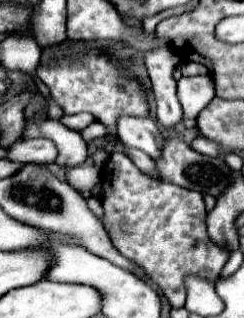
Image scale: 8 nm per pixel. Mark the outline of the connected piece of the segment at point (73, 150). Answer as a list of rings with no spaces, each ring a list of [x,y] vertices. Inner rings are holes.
[[[38,120],[26,122],[24,138],[48,138],[58,146],[56,162],[60,166],[74,166],[82,164],[87,158],[87,145],[80,132],[66,128],[60,120]]]

